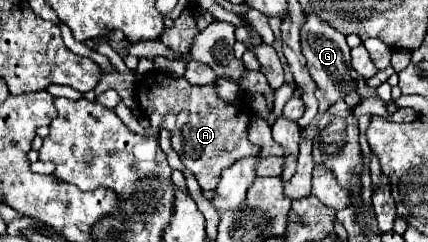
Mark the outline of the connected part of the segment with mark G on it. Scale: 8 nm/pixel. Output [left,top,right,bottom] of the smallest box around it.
[301,16,361,110]

